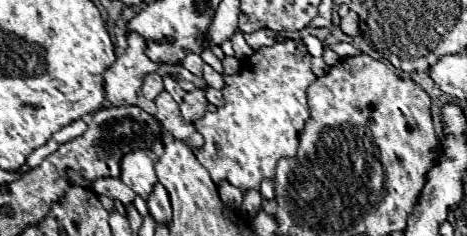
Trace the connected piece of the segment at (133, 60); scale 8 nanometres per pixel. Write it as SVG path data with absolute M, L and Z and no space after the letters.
M127 32L127 42L129 46L125 50L125 58L115 60L115 64L103 74L105 98L113 106L121 106L123 102L135 104L143 76L159 68L159 64L155 64L143 52L143 48L147 48L145 36L135 36L135 32Z

